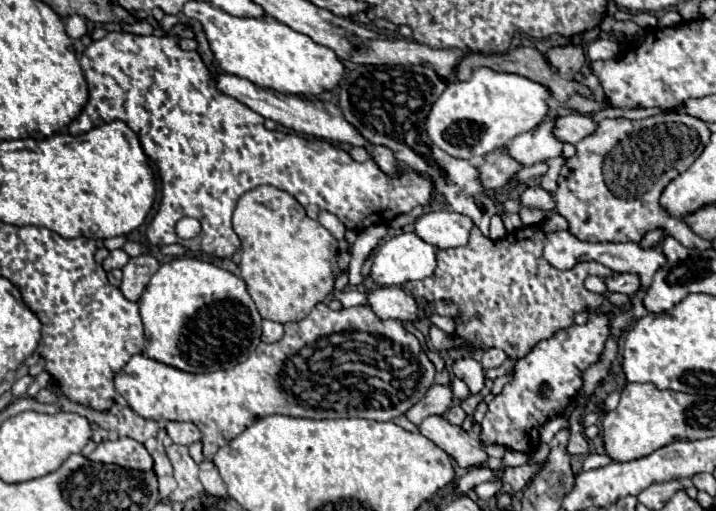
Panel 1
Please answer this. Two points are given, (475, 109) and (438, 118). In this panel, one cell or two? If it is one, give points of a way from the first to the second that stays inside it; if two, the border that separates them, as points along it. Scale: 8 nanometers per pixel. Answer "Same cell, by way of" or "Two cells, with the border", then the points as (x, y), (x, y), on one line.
Same cell, by way of (457, 115)

